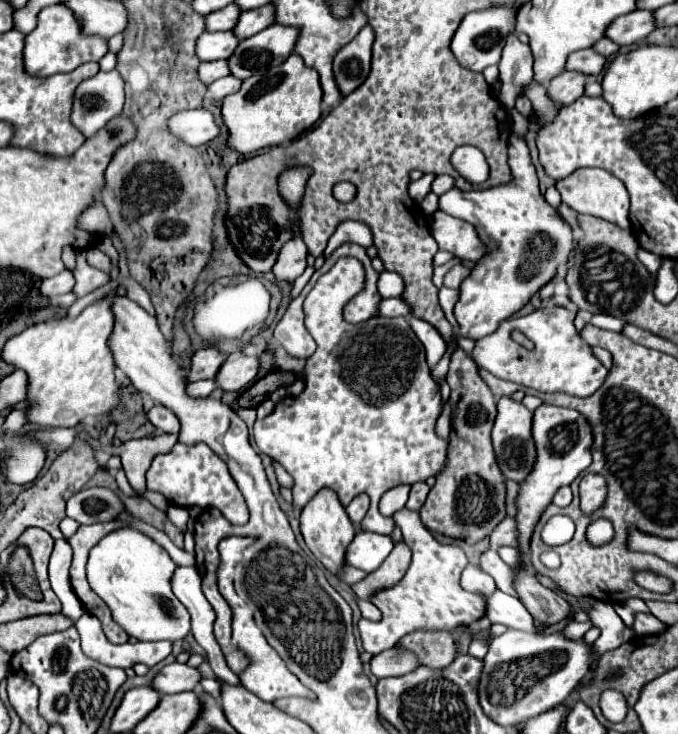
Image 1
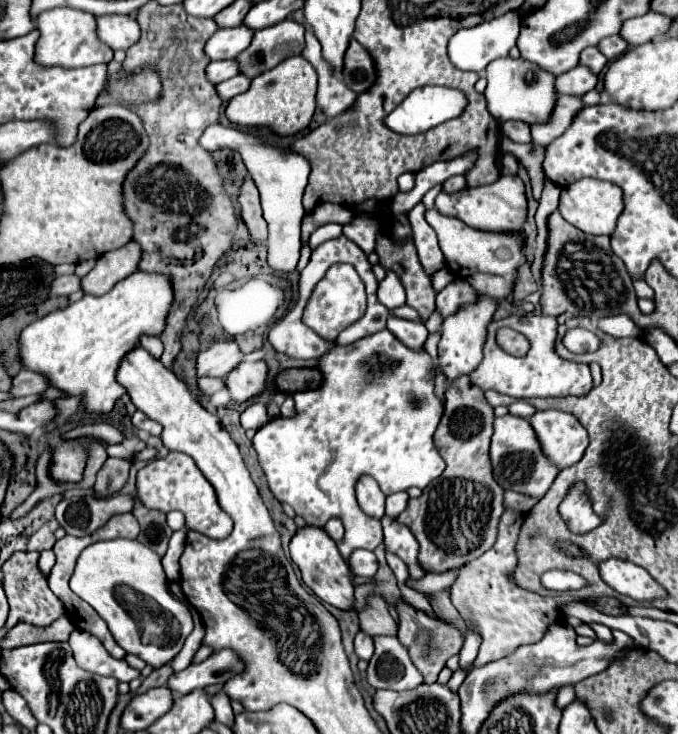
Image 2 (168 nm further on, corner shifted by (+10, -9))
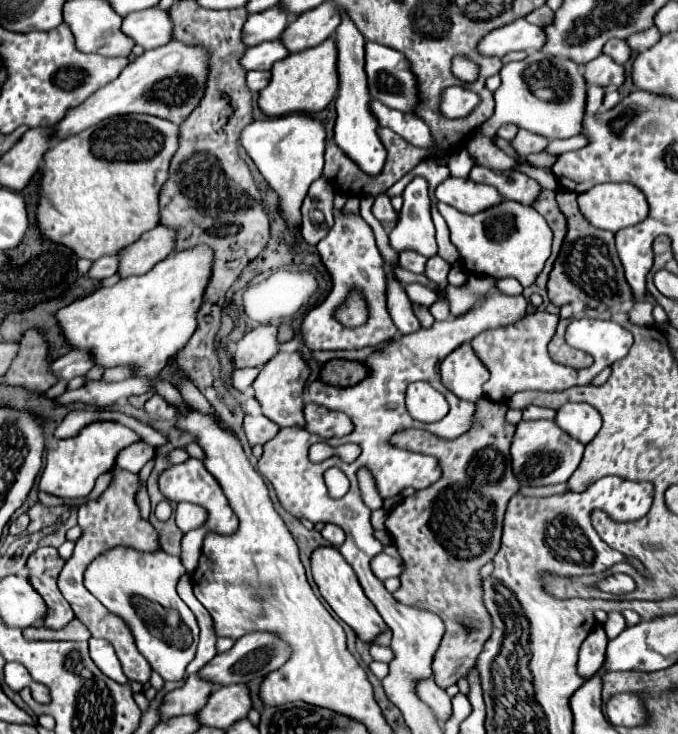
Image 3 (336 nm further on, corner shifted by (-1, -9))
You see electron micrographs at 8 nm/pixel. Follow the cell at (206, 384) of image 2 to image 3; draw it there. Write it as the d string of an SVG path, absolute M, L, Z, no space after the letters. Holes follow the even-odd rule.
M244 368L244 370L234 370L232 372L232 388L240 390L240 392L248 392L252 382L254 382L254 376L260 368Z

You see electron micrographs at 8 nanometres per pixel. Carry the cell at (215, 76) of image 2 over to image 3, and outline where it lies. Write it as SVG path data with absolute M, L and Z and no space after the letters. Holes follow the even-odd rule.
M280 40L262 42L262 44L246 50L246 54L240 58L240 66L246 72L248 70L270 70L274 62L278 62L286 56L288 56L288 50L284 48L284 44Z

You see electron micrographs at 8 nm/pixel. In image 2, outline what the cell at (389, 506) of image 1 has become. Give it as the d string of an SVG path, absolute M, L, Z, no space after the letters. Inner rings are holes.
M363 476L357 482L357 502L367 516L379 520L385 514L385 494L377 486L377 482L373 482L373 478L369 476Z

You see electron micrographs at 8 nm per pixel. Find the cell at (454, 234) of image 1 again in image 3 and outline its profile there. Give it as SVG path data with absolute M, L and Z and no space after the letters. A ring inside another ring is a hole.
M506 200L500 206L492 206L480 214L464 214L444 202L438 202L438 212L444 216L450 228L450 240L458 248L462 266L468 274L492 276L492 278L516 278L522 286L532 286L542 272L552 244L552 230L546 220L532 208L520 202Z

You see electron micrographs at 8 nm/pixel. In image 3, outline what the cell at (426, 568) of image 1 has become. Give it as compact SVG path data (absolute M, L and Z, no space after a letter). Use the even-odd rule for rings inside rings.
M376 644L370 646L370 656L372 656L372 660L380 660L380 662L386 662L386 664L394 658L394 654L392 654L390 648L386 648L386 646L376 646Z

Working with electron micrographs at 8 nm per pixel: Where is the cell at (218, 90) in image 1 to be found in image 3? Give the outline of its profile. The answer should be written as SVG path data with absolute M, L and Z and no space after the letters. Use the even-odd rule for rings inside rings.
M248 72L246 74L246 86L250 88L250 92L258 94L258 90L262 90L270 80L270 72Z

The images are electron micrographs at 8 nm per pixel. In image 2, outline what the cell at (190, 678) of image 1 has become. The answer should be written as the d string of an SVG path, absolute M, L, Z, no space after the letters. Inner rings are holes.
M219 650L213 652L207 660L199 664L191 664L181 672L175 672L167 686L173 692L189 694L197 688L207 688L211 684L225 684L229 678L241 674L245 670L245 664L241 662L239 654L231 654L231 650Z

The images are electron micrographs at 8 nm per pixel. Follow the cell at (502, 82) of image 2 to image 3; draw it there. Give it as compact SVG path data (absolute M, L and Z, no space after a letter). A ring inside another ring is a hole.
M536 52L536 54L528 56L528 58L524 58L522 62L508 62L506 66L502 66L502 70L500 70L502 84L494 92L496 112L494 112L494 116L484 126L480 126L480 132L484 136L494 136L496 130L500 126L504 126L504 124L514 124L518 128L524 128L524 130L536 132L540 136L546 136L548 140L554 140L554 138L570 138L570 136L580 134L580 126L582 126L582 120L584 120L584 98L586 98L586 82L582 78L582 68L580 66L576 66L570 60L560 60L558 58L558 70L564 70L570 90L568 90L568 94L564 98L558 98L558 100L552 100L552 102L546 102L546 100L536 98L530 92L528 84L524 82L524 70L530 64L536 64L536 62L546 60L546 58L550 58L550 56L546 56L542 52Z

